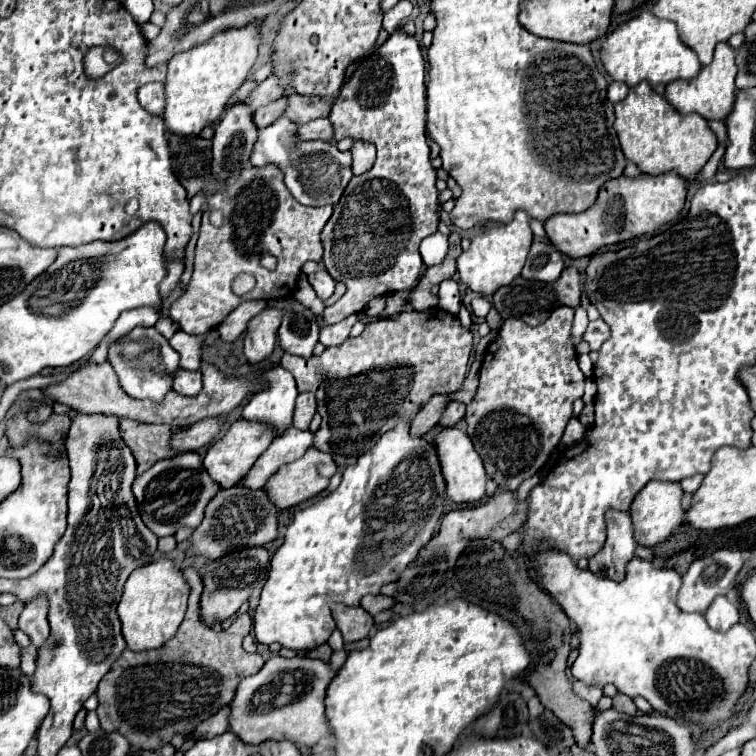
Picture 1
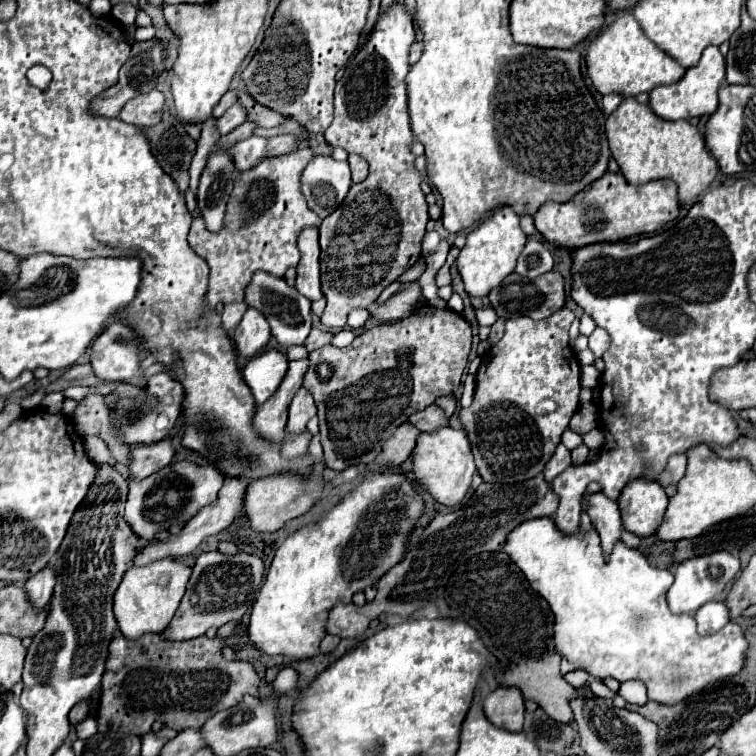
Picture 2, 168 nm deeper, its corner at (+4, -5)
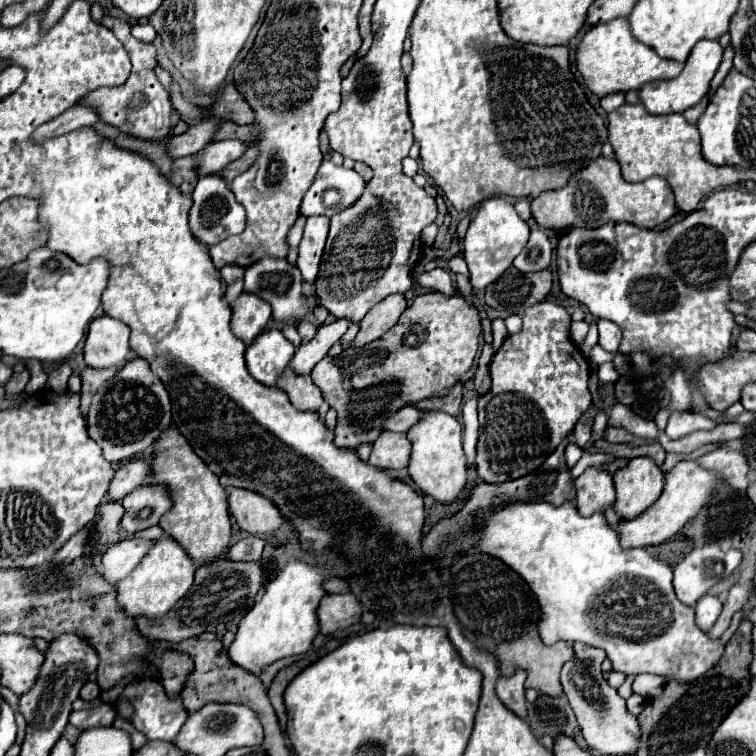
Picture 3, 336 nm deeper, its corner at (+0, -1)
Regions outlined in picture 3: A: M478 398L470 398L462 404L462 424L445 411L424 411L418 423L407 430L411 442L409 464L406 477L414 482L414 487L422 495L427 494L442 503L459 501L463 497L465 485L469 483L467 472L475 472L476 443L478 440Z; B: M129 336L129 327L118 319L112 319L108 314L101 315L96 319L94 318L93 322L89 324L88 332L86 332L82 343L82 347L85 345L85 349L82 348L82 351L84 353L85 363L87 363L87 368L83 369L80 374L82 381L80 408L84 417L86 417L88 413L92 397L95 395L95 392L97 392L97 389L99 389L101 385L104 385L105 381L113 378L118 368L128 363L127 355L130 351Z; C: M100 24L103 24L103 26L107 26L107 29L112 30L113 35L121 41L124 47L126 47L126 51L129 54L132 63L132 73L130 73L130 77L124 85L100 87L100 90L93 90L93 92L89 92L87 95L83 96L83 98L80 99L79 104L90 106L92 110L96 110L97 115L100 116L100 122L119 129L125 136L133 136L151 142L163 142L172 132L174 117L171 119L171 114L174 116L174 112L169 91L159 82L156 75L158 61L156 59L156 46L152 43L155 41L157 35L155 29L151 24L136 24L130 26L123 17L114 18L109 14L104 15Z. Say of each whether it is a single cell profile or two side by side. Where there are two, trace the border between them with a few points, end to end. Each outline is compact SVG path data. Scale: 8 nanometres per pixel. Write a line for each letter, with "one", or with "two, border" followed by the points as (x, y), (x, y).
A: two, border (462, 424), (461, 446), (465, 456), (465, 463), (469, 470)
B: two, border (87, 366), (102, 368), (117, 368)
C: two, border (131, 26), (130, 34), (134, 38), (151, 43)

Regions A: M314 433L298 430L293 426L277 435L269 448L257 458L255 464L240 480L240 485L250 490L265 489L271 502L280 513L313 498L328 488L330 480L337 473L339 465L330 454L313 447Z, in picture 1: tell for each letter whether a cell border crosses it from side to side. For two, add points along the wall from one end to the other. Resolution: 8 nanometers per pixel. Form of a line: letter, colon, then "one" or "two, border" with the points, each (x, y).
A: two, border (311, 446), (297, 459), (282, 465), (264, 483), (264, 488)

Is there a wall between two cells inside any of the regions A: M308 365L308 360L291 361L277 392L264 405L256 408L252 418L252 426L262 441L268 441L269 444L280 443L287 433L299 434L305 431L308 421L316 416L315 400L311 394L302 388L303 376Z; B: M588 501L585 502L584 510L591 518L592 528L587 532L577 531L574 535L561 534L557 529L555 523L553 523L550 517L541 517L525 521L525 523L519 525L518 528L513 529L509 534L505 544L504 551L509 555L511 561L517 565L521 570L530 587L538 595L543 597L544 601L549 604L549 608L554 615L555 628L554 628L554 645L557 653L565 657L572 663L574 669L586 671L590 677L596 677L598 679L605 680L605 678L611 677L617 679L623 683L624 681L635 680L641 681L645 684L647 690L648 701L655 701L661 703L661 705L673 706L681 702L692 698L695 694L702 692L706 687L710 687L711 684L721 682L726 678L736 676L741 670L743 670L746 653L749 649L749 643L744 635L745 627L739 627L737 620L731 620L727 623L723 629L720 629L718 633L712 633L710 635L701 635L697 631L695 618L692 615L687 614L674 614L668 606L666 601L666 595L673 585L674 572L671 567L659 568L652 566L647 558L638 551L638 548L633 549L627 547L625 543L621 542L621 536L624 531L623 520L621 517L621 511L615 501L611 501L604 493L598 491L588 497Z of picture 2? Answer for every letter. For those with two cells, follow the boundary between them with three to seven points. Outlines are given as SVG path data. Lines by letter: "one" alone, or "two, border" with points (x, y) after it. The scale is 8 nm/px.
A: two, border (301, 388), (292, 396), (288, 404), (285, 426), (287, 432)
B: two, border (592, 528), (598, 534), (601, 551), (606, 559), (614, 546), (620, 542)

